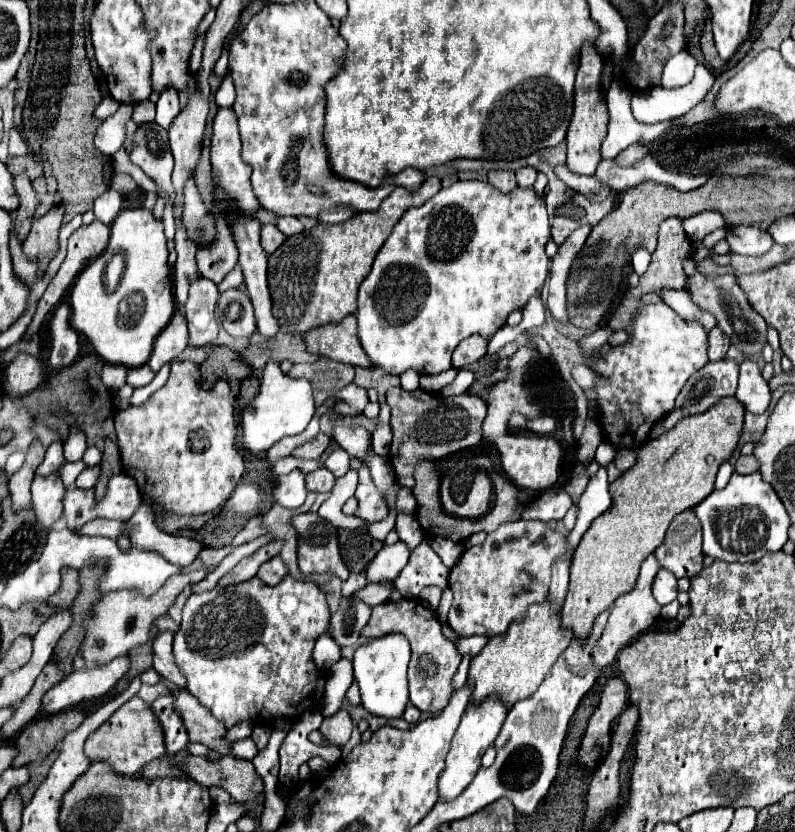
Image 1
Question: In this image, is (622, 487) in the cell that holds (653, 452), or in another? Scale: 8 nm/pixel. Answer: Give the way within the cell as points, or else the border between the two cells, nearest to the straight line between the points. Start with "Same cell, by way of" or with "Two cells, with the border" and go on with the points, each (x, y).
Same cell, by way of (642, 470)

